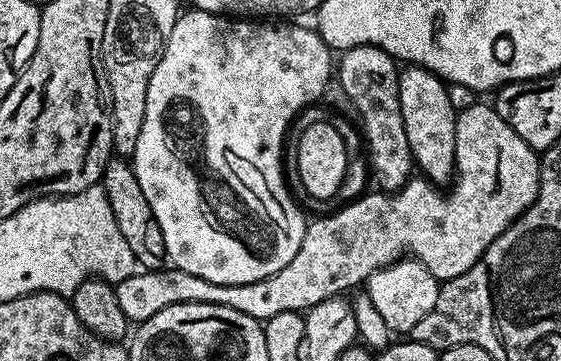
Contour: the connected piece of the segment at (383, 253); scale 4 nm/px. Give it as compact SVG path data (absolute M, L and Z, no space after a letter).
M491 104L468 105L456 115L456 175L447 190L448 194L444 194L443 188L433 185L423 175L413 176L401 189L389 193L365 192L355 201L309 220L302 247L298 247L298 255L294 255L294 259L290 259L282 271L266 279L241 285L219 285L198 279L198 275L190 275L190 271L175 267L137 271L115 286L118 307L122 307L129 322L139 323L158 315L158 311L166 307L180 303L214 303L222 307L234 307L234 311L242 311L242 315L250 315L263 323L274 319L274 315L282 315L282 311L307 311L326 299L347 294L347 289L355 285L363 286L370 275L407 257L421 261L437 281L452 281L468 273L486 247L490 247L490 243L494 243L502 231L510 228L532 206L539 186L540 157L537 150L530 148Z

